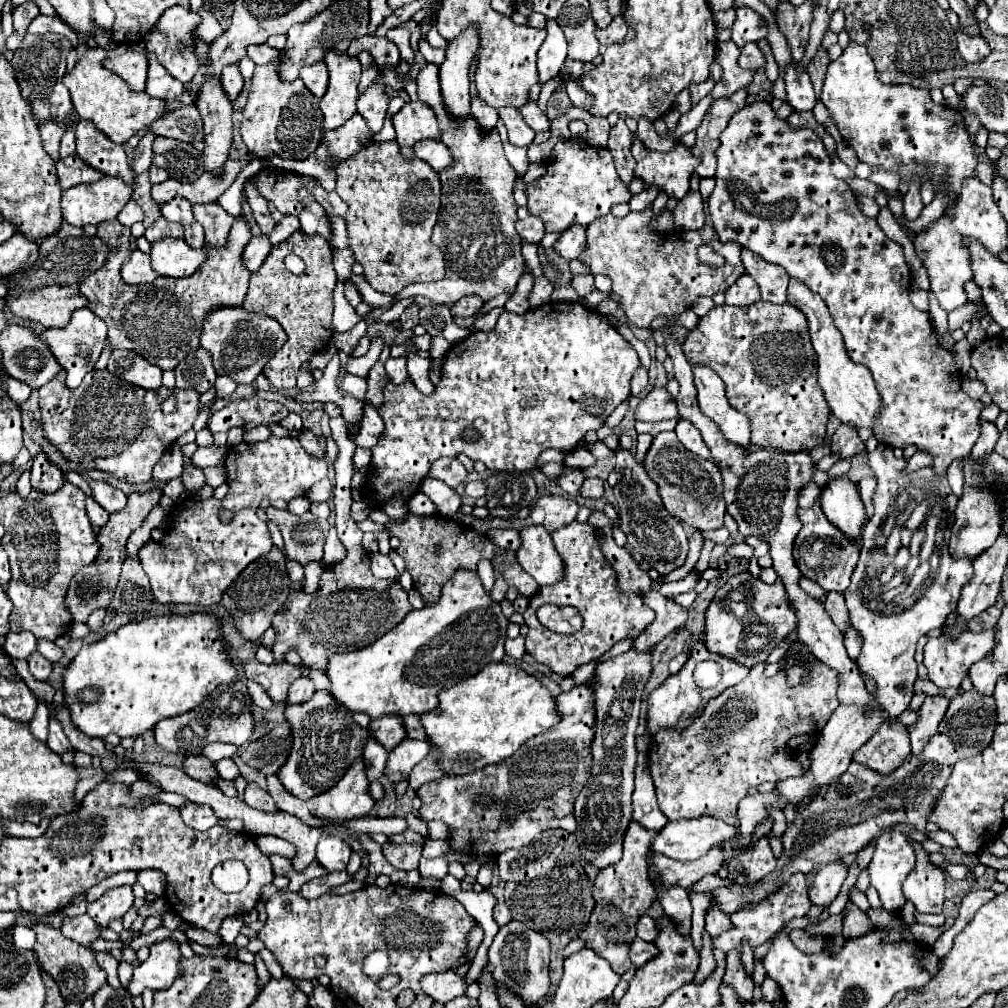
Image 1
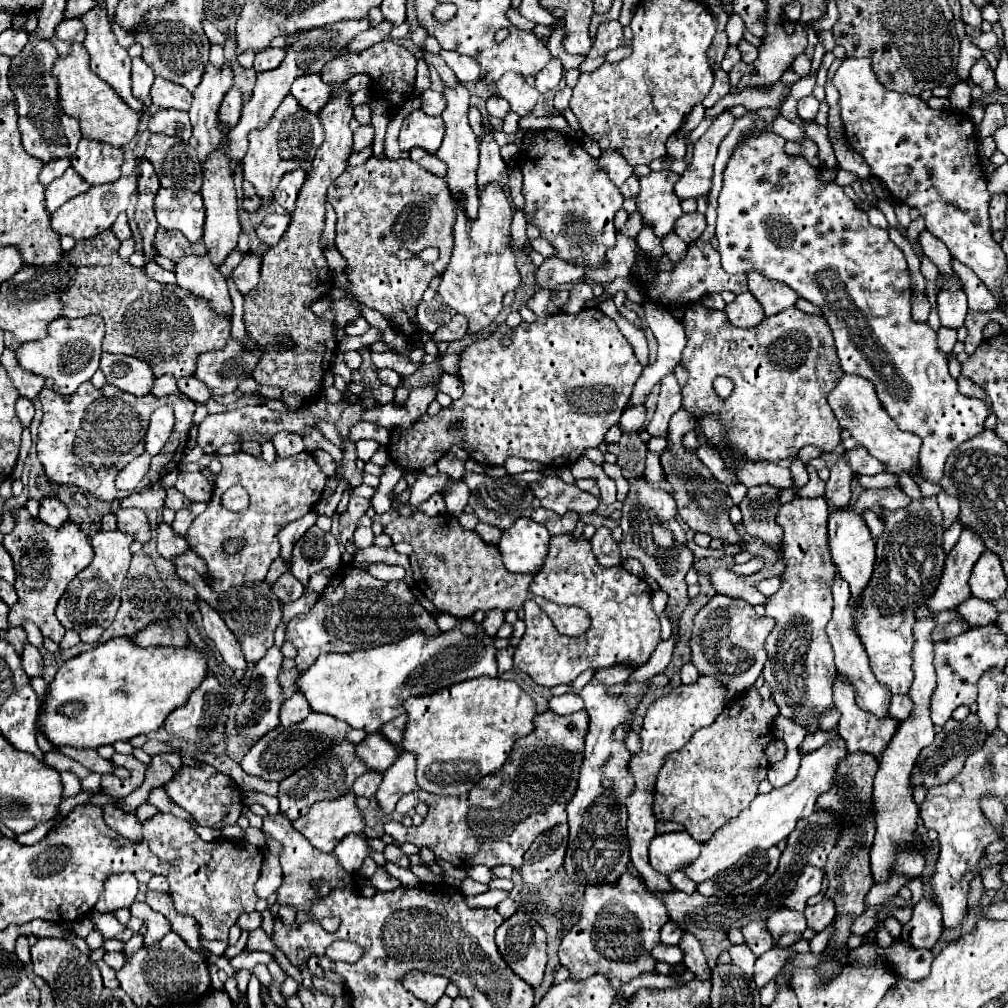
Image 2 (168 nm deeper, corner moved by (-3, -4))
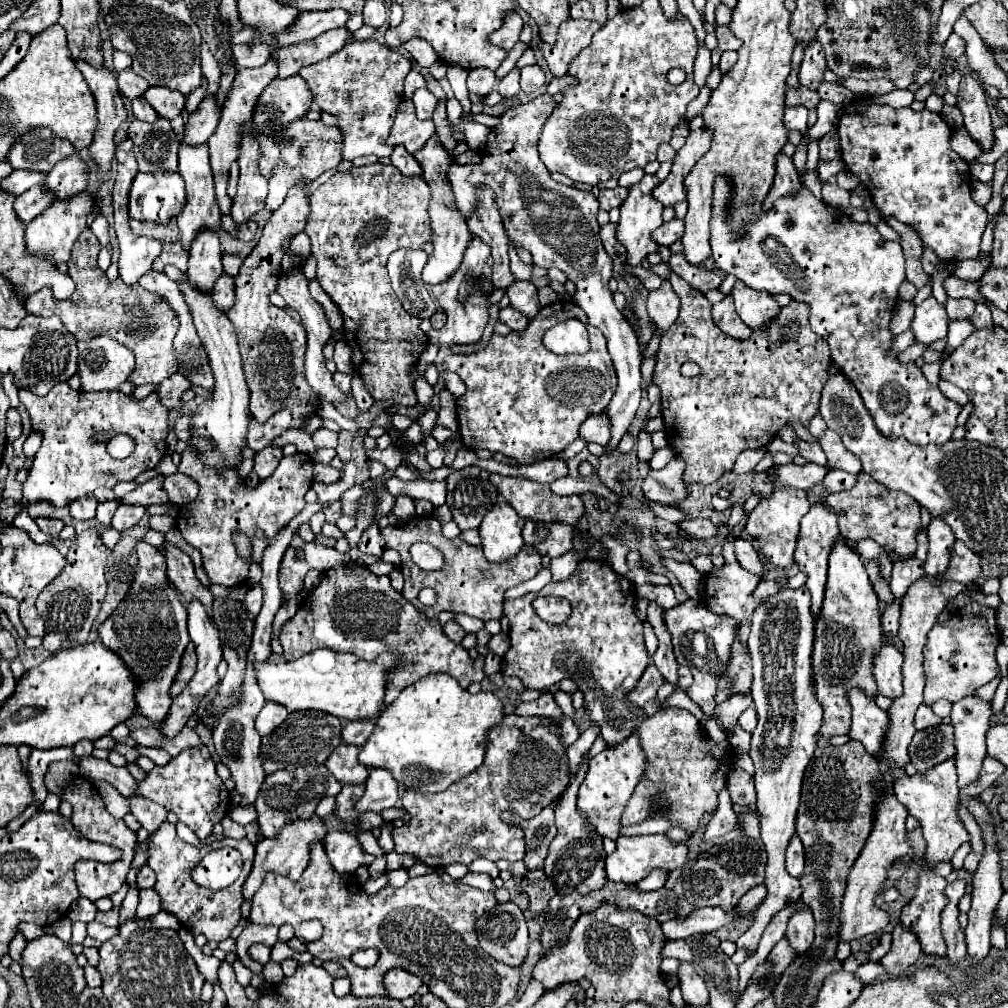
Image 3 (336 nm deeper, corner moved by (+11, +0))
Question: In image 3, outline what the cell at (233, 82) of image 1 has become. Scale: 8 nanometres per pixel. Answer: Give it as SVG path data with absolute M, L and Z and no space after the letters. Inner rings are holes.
M208 95L202 99L202 103L198 105L198 109L190 115L190 121L184 129L182 141L190 143L190 145L198 145L198 143L206 143L208 137L214 133L218 121L220 121L220 111L222 107L216 105L216 97Z

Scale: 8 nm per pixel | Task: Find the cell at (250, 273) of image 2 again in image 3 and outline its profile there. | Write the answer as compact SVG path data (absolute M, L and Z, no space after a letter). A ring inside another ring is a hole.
M222 273L212 289L212 297L214 297L214 303L218 305L218 309L228 311L234 303L234 277L228 273Z

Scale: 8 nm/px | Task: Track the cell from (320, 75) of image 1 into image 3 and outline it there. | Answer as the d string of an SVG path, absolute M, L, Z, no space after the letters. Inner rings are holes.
M300 75L274 79L260 95L254 109L254 125L288 125L306 115L312 93Z

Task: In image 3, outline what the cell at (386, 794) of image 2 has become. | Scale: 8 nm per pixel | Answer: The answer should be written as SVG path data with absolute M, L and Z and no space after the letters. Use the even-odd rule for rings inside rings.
M370 769L370 775L366 779L366 791L358 801L358 813L360 811L380 813L384 809L394 807L396 801L398 801L398 785L390 777L390 773L386 773L386 769Z

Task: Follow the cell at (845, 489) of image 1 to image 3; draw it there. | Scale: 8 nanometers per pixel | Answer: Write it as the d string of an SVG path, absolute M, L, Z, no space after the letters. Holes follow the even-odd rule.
M838 539L830 553L828 583L822 603L822 613L816 617L816 641L814 641L814 679L818 701L824 707L824 723L820 727L822 737L846 735L850 729L850 703L846 693L850 687L862 687L866 695L878 695L872 677L872 655L882 643L878 597L872 589L868 573L862 569L862 559L856 549L850 549L846 541Z

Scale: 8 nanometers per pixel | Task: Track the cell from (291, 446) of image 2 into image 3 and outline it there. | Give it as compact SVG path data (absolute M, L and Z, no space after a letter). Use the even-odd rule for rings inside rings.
M268 445L260 453L256 453L256 457L254 457L254 473L258 475L258 479L270 477L274 473L274 469L278 467L280 459L282 459L282 447Z

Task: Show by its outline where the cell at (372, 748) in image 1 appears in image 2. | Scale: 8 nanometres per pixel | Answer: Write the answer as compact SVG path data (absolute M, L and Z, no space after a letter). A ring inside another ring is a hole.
M364 773L356 779L354 783L354 795L360 795L360 797L366 797L366 799L372 799L378 791L378 785L382 781L382 775L380 773Z

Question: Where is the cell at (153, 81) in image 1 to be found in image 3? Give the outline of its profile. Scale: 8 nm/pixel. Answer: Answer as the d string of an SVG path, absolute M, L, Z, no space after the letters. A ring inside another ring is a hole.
M148 87L144 93L144 99L158 111L160 117L164 119L174 119L182 113L186 97L178 91L172 89L158 89L158 87Z

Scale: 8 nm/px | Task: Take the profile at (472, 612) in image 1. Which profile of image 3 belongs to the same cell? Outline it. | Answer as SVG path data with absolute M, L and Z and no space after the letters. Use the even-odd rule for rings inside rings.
M314 649L314 653L306 653L302 659L290 663L256 663L256 677L264 697L286 705L288 711L316 709L338 719L358 721L376 719L382 713L388 673L398 665L400 657L396 653L382 653L374 661L364 661L350 653Z

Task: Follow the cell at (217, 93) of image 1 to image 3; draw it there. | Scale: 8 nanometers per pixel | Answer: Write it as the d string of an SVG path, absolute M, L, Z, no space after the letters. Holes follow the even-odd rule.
M200 229L190 245L190 259L186 275L202 291L212 291L216 279L222 275L222 251L218 233Z

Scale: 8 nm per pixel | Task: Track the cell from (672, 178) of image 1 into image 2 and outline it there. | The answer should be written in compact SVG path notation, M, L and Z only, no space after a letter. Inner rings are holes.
M664 169L652 171L640 177L640 195L636 199L636 211L642 215L644 227L652 227L654 235L664 239L672 229L676 219L682 215L680 199L674 193L674 183L680 175Z

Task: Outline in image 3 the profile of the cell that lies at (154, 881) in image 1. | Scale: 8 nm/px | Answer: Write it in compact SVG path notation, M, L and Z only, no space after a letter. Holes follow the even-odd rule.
M144 865L138 873L138 887L140 889L150 889L156 883L156 875L149 866Z

